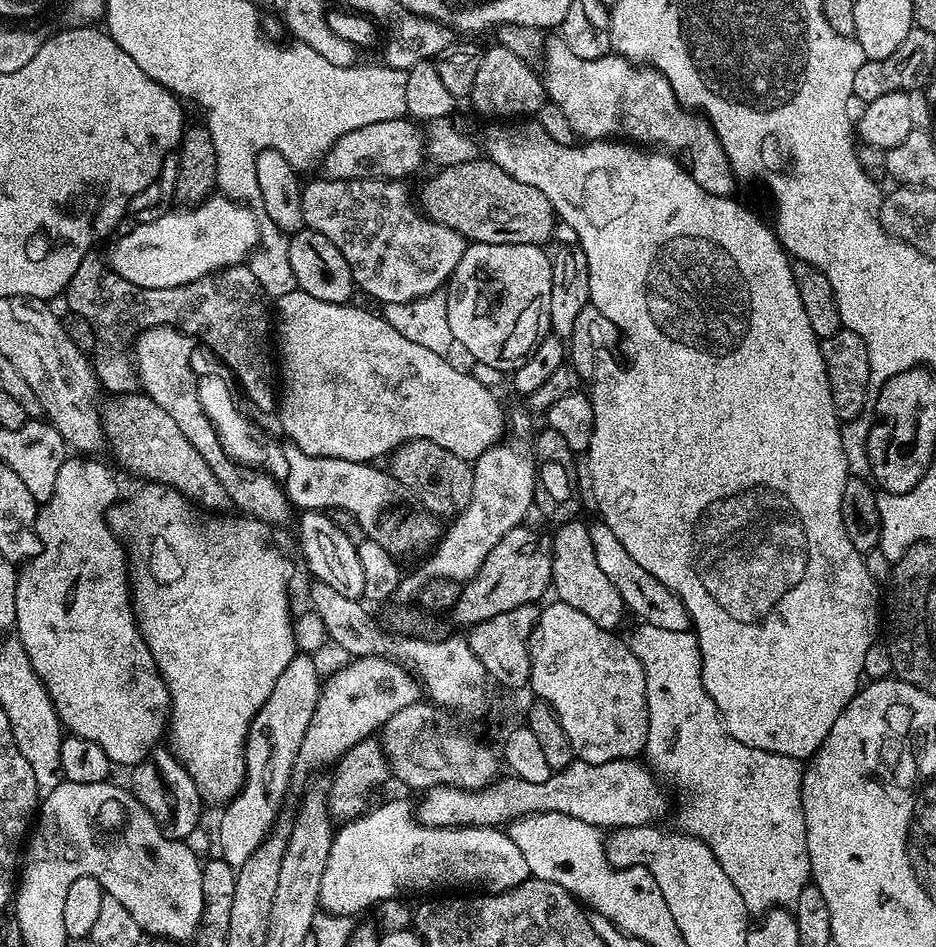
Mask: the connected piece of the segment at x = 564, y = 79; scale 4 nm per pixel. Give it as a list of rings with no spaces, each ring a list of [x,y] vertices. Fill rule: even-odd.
[[[562,38],[549,39],[542,61],[542,79],[547,99],[558,105],[566,114],[570,126],[574,126],[577,137],[584,142],[595,140],[618,140],[643,146],[649,150],[663,150],[669,154],[679,154],[688,173],[706,190],[715,196],[731,197],[734,177],[726,154],[716,137],[716,131],[707,120],[685,110],[676,99],[670,82],[661,72],[647,66],[634,66],[632,61],[615,54],[597,60],[578,58]]]

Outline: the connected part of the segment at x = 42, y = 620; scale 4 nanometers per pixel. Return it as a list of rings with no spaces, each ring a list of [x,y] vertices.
[[[76,458],[80,460],[65,459],[62,470],[58,470],[58,478],[54,482],[54,494],[49,500],[43,501],[36,518],[36,533],[40,535],[40,553],[33,560],[27,561],[19,569],[16,578],[16,623],[14,631],[17,632],[18,643],[26,650],[30,658],[30,666],[36,671],[38,677],[48,691],[48,697],[60,715],[60,723],[71,735],[81,736],[98,745],[108,755],[113,765],[136,764],[148,756],[148,751],[155,746],[166,732],[170,705],[168,702],[168,687],[160,676],[158,666],[146,646],[140,633],[140,625],[136,623],[136,615],[132,613],[132,594],[130,591],[130,573],[128,571],[128,558],[126,549],[118,539],[115,532],[108,526],[108,509],[117,503],[116,480],[112,472],[104,464],[99,464],[96,458]]]

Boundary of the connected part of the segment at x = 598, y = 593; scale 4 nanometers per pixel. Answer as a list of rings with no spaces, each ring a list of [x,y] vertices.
[[[580,523],[559,525],[553,531],[556,533],[551,533],[550,536],[552,541],[552,588],[555,599],[562,601],[566,606],[574,606],[574,610],[582,610],[582,614],[586,614],[586,618],[590,618],[590,622],[594,622],[598,626],[609,630],[619,629],[620,619],[626,616],[624,599],[622,594],[618,594],[618,590],[610,582],[610,578],[606,578],[606,574],[602,574],[602,569],[598,566],[598,558],[594,558],[594,544],[590,542],[588,524]]]

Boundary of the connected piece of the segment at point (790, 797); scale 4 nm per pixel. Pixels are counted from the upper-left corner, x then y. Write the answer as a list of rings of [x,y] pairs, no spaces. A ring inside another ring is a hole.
[[[640,624],[637,629],[632,640],[630,639],[630,647],[638,658],[646,676],[646,702],[648,703],[648,741],[644,747],[646,757],[648,756],[646,764],[661,781],[667,782],[669,780],[674,787],[684,788],[684,805],[680,808],[679,831],[690,836],[697,836],[703,844],[710,846],[710,850],[718,858],[722,870],[726,870],[730,882],[734,882],[738,894],[742,894],[744,905],[747,906],[749,913],[763,914],[769,908],[788,908],[795,905],[796,899],[804,885],[809,883],[812,875],[808,847],[806,846],[806,822],[804,821],[802,798],[800,797],[800,783],[804,777],[801,761],[797,760],[795,756],[779,756],[773,752],[763,752],[757,748],[751,748],[745,744],[740,745],[738,738],[734,738],[724,729],[724,721],[720,719],[720,711],[716,709],[710,694],[706,694],[704,689],[704,683],[700,677],[700,647],[696,645],[695,635],[691,631],[658,630],[658,626],[650,626],[649,624]]]

